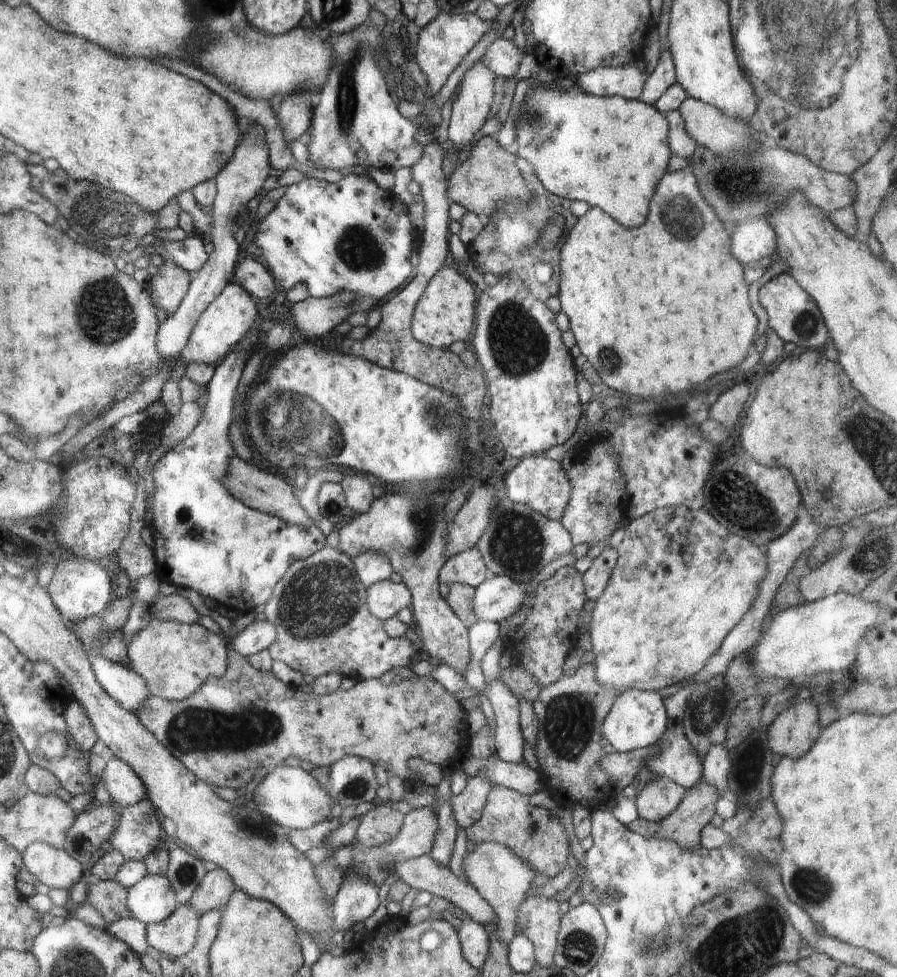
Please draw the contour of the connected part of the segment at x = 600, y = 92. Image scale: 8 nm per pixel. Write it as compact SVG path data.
M633 64L618 67L594 68L581 74L580 86L584 92L594 96L621 96L625 99L639 100L646 82L646 72Z

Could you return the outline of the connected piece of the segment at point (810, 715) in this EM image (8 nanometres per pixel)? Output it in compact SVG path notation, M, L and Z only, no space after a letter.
M804 696L767 727L767 743L775 755L796 760L814 746L821 729L815 701Z

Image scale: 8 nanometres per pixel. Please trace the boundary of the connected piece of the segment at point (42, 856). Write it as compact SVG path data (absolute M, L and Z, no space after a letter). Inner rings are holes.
M42 842L30 843L22 856L24 870L51 889L70 891L78 880L87 877L81 863L63 848L54 848L53 845Z

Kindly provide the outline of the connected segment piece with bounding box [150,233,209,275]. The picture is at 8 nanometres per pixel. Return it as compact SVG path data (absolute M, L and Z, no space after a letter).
M196 233L180 241L165 240L161 243L151 243L154 253L160 254L164 261L170 261L194 275L207 261L209 255L204 249L202 239Z

